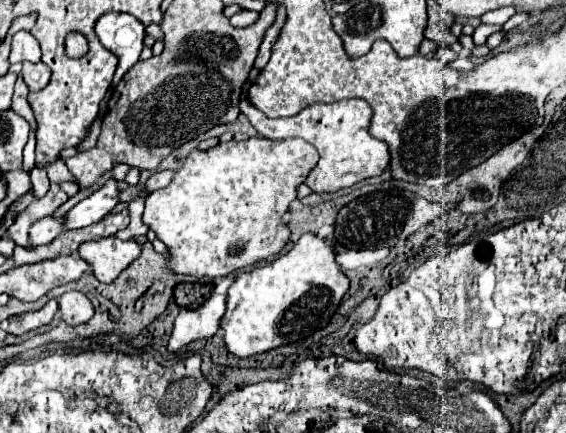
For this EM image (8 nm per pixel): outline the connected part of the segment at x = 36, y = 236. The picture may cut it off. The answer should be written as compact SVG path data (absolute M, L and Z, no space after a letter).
M46 216L30 228L30 246L40 246L52 242L58 234L64 232L64 216Z

